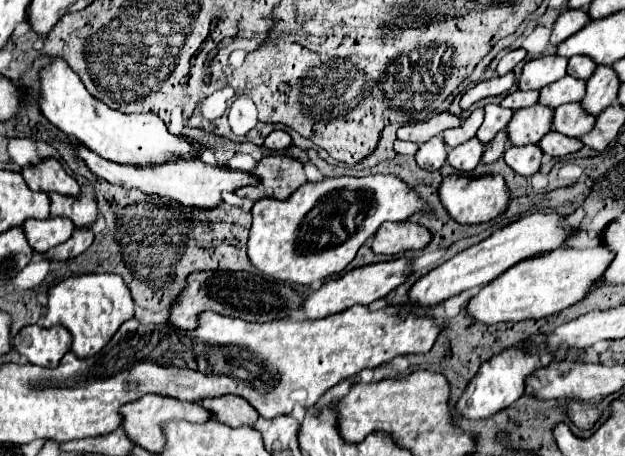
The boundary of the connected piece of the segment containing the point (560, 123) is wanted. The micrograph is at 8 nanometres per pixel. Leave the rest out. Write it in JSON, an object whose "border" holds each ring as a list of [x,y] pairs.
{"border":[[[568,103],[568,105],[560,105],[554,111],[552,131],[558,131],[566,137],[582,137],[594,127],[594,121],[596,119],[592,115],[584,113],[580,103]]]}

